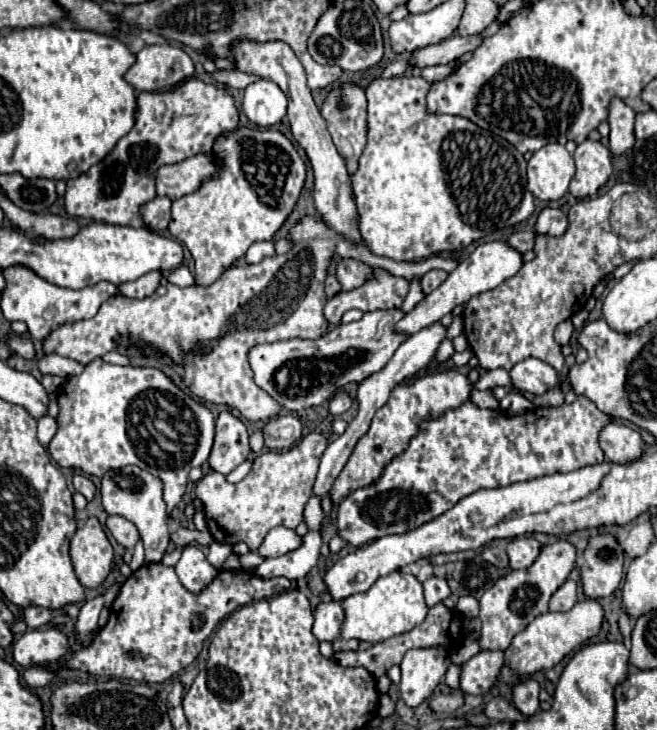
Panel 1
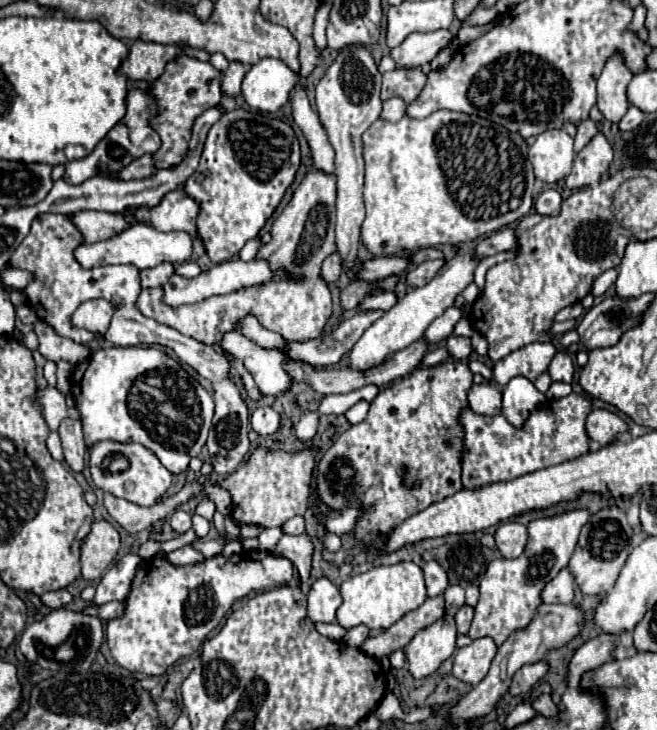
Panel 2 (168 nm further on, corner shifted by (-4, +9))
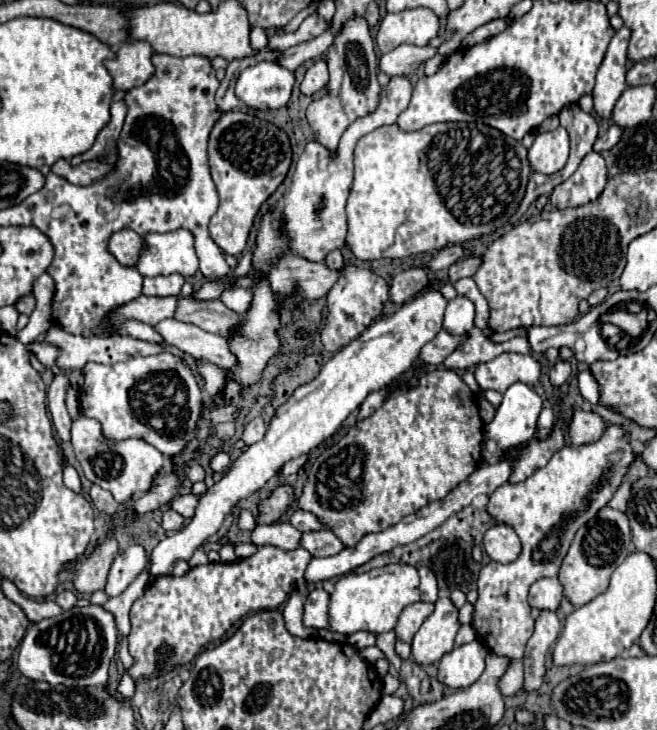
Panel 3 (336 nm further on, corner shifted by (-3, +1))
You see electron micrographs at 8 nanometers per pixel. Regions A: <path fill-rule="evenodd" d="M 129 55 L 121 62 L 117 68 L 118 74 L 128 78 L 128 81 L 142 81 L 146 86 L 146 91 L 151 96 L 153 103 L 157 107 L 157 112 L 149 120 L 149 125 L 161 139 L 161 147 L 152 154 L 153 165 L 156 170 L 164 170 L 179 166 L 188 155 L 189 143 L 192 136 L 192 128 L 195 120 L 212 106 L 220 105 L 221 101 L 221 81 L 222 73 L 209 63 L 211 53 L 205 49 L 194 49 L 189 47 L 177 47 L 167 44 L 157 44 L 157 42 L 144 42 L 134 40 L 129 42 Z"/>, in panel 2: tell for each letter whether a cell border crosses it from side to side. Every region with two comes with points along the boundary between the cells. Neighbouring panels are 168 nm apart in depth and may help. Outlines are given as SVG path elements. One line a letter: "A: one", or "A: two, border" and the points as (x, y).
A: two, border (208, 61), (181, 52), (164, 66), (163, 71), (155, 79), (146, 84)

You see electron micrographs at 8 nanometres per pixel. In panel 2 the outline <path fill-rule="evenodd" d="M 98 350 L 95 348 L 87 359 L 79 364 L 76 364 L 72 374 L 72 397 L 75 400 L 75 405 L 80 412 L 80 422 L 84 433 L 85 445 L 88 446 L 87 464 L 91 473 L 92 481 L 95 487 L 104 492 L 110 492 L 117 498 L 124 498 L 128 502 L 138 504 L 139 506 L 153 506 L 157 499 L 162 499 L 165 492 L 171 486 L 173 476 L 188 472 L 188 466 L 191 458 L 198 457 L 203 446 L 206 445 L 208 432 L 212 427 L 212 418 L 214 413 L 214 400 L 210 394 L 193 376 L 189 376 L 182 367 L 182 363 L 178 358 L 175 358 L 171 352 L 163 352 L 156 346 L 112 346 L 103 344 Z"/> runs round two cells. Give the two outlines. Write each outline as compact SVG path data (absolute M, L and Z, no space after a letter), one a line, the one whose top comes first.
M103 344L100 347L103 348L95 348L87 359L76 364L72 374L72 397L80 412L85 445L92 446L95 442L105 440L144 444L172 474L188 472L191 458L198 457L212 427L212 394L185 372L182 363L171 352L163 352L156 346Z
M105 440L88 446L87 464L95 487L104 492L110 492L117 498L139 506L153 506L157 499L162 499L171 486L173 476L159 461L157 455L136 442L117 442Z

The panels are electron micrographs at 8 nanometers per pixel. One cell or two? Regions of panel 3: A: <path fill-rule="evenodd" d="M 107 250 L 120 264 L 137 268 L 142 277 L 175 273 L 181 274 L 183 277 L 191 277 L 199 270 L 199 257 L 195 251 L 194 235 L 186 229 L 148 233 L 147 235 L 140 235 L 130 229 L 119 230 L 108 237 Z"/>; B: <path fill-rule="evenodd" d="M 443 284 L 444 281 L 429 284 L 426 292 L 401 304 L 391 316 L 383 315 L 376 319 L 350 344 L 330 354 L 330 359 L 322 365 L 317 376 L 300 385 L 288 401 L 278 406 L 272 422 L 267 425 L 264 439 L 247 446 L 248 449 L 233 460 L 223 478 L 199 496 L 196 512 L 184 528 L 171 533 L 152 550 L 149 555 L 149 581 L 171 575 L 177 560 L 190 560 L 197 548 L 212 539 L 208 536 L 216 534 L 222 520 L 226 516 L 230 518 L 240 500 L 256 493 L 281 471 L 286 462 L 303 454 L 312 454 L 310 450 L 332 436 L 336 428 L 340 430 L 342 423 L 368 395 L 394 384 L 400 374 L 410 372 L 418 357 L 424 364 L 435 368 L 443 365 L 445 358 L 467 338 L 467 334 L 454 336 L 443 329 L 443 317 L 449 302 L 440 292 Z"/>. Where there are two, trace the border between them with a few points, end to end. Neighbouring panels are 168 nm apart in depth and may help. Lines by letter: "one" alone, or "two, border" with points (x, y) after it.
A: two, border (143, 235), (143, 245), (133, 266)
B: two, border (442, 329), (419, 350), (419, 356)

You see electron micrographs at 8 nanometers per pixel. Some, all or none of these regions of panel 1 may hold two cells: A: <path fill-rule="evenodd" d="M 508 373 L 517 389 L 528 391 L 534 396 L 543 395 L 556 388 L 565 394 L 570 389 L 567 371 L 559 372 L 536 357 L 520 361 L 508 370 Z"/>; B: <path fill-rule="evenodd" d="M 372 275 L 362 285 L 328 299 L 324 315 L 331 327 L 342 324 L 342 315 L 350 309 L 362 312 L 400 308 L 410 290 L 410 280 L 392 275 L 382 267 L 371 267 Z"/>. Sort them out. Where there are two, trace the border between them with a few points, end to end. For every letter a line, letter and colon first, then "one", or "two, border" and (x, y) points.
A: one
B: one

